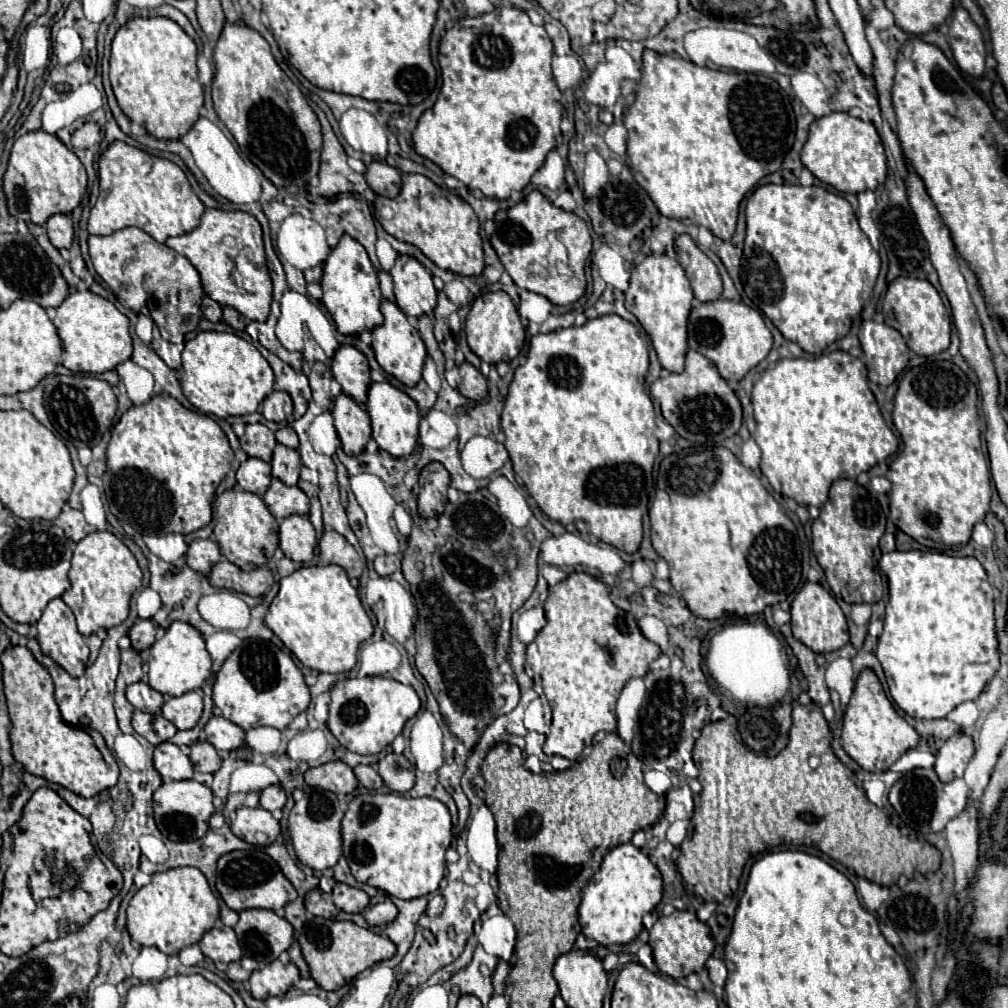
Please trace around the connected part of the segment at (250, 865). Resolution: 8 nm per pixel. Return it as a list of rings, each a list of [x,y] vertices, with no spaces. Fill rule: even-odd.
[[[231,851],[223,855],[217,865],[217,891],[227,907],[235,911],[243,911],[247,907],[277,911],[297,897],[295,887],[281,873],[279,865],[263,851]]]

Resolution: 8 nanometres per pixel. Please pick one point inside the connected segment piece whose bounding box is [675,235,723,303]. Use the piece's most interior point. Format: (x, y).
(700, 270)

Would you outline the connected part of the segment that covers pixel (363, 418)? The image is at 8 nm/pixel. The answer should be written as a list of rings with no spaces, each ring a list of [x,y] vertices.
[[[341,393],[335,397],[335,407],[331,413],[335,419],[335,429],[339,433],[343,451],[347,455],[361,453],[367,441],[371,439],[371,423],[367,411],[349,395]]]

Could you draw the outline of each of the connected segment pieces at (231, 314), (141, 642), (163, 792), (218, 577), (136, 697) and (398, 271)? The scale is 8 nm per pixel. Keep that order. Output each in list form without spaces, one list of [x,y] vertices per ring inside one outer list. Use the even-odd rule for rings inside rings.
[[[223,307],[223,321],[227,325],[231,325],[235,331],[243,331],[245,325],[247,325],[245,317],[239,311],[235,311],[233,307]]]
[[[135,621],[135,625],[131,627],[129,631],[129,639],[131,639],[131,647],[135,651],[143,651],[143,649],[149,649],[153,643],[155,643],[155,625],[153,621]]]
[[[193,779],[185,781],[163,781],[163,785],[153,793],[153,811],[155,823],[163,837],[171,841],[191,841],[201,839],[209,829],[209,817],[213,815],[213,793],[207,785]]]
[[[221,559],[213,567],[209,581],[211,581],[213,587],[231,589],[231,591],[245,593],[245,595],[251,595],[251,597],[261,597],[273,587],[273,575],[267,567],[243,571],[227,559]]]
[[[139,681],[139,683],[133,683],[127,687],[127,701],[139,711],[161,713],[165,697],[159,691],[151,689],[147,683]]]
[[[399,255],[389,273],[395,283],[397,305],[405,315],[421,317],[433,313],[437,289],[433,287],[431,273],[415,257]]]

